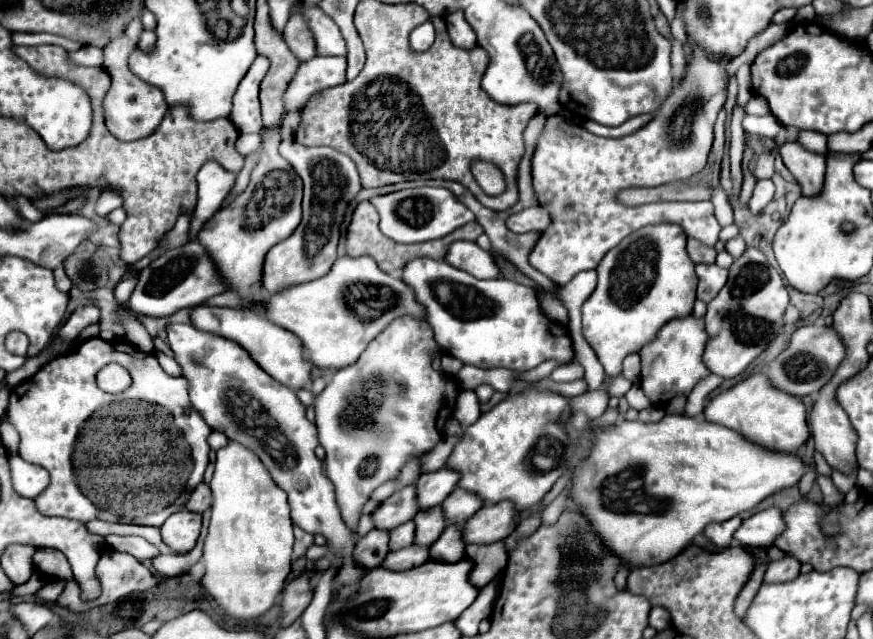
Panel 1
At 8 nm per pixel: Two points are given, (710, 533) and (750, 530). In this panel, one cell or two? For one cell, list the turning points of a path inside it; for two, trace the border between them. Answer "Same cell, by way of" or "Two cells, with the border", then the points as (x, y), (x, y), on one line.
Two cells, with the border (733, 543), (735, 531), (737, 531), (737, 529), (739, 529), (739, 527), (743, 524), (744, 518)

